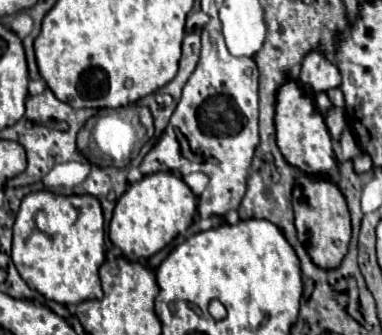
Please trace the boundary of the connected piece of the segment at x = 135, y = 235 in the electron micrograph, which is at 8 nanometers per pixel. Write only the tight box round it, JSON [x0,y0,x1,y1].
[108,173,196,259]

